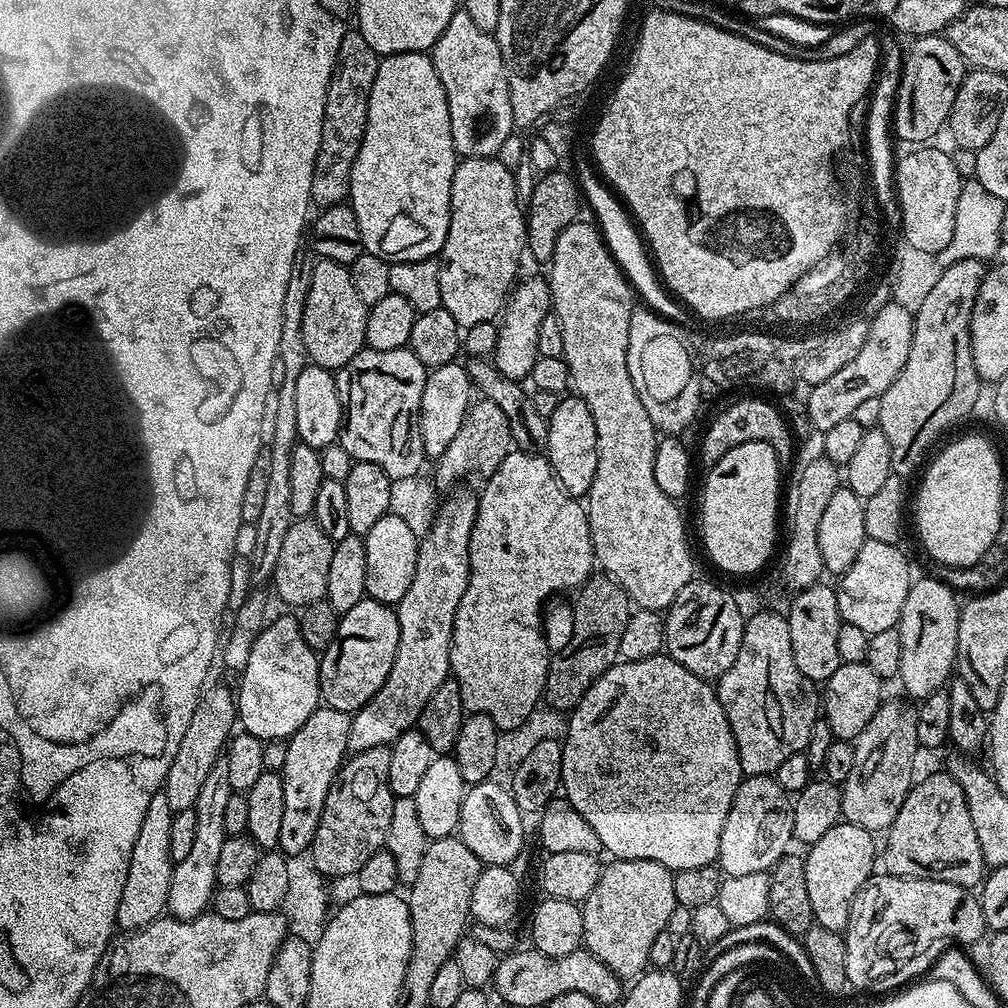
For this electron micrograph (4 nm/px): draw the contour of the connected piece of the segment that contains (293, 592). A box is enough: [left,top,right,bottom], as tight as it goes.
[270,518,335,610]

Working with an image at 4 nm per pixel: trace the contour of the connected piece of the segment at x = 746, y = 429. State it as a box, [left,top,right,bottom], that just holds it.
[698,400,792,469]

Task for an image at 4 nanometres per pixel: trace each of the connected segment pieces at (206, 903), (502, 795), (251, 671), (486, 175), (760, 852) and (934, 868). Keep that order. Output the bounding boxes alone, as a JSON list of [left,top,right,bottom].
[[167,758,234,920],[458,778,525,865],[235,615,322,742],[438,156,528,330],[718,776,793,877],[882,770,986,890]]

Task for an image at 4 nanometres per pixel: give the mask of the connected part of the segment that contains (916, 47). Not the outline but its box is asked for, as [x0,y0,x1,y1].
[894,35,966,146]

